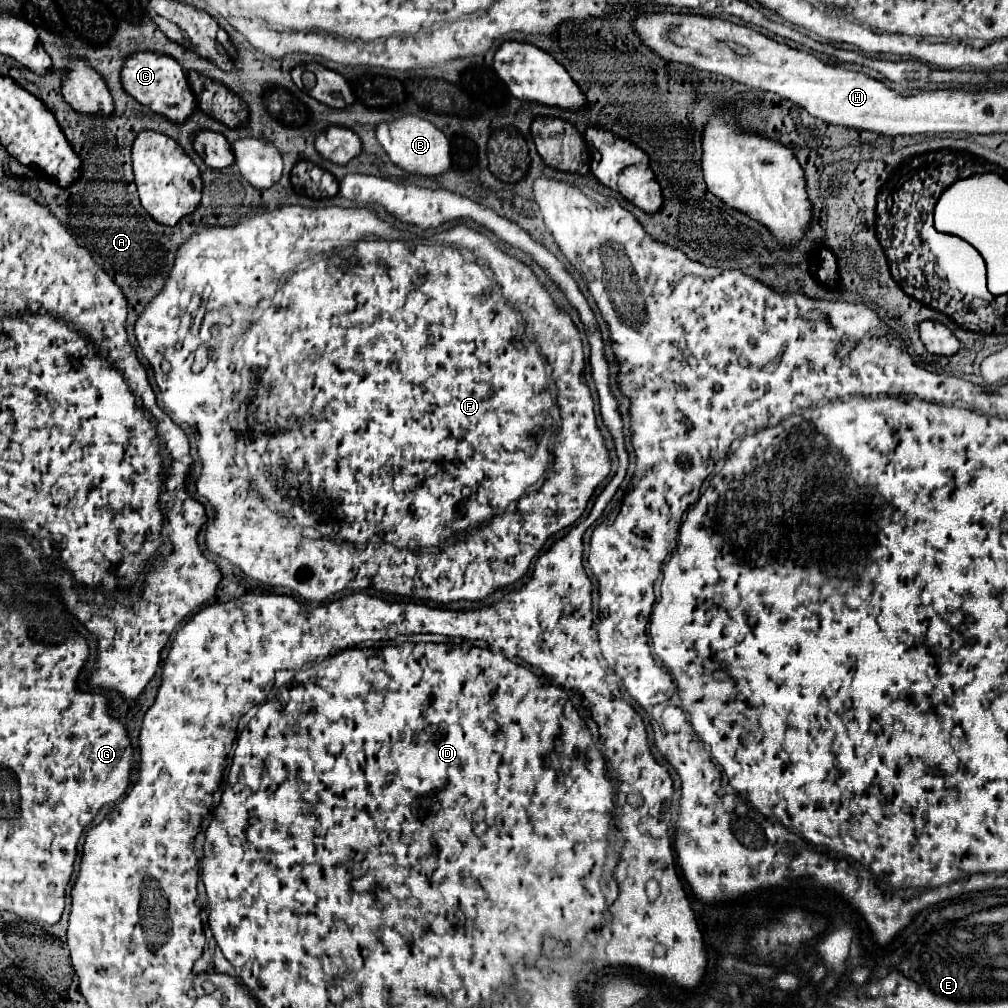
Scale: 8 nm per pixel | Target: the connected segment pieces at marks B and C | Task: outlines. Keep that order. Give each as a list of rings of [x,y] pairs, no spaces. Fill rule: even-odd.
[[[404,116],[404,118],[398,118],[394,122],[384,122],[376,128],[376,136],[378,136],[380,144],[384,146],[386,154],[390,156],[390,160],[408,174],[436,178],[440,174],[448,172],[446,162],[448,162],[448,168],[452,164],[448,138],[428,120],[422,120],[416,116]]]
[[[140,52],[140,54],[130,56],[124,62],[122,82],[124,82],[124,88],[128,90],[128,94],[132,94],[140,104],[148,106],[152,112],[156,112],[176,124],[186,122],[198,106],[196,98],[192,94],[192,88],[188,84],[188,76],[180,68],[180,64],[174,58],[168,58],[166,54]]]

